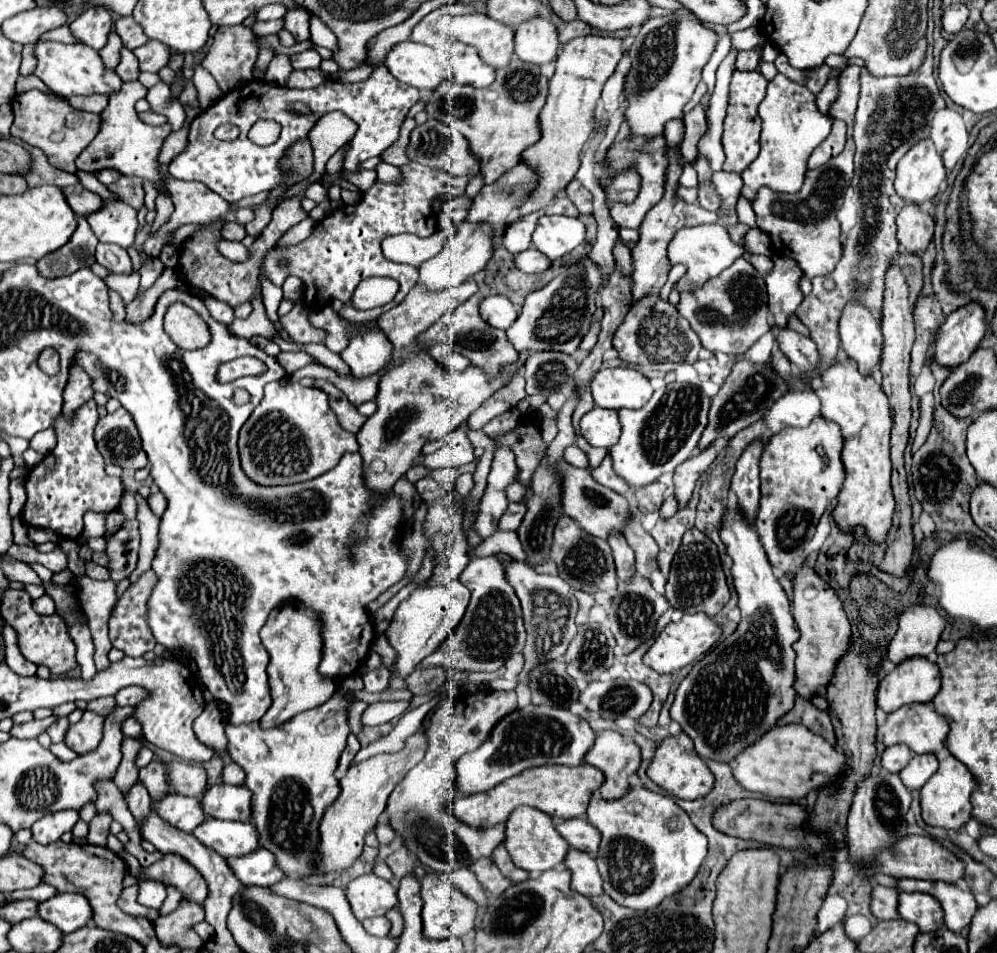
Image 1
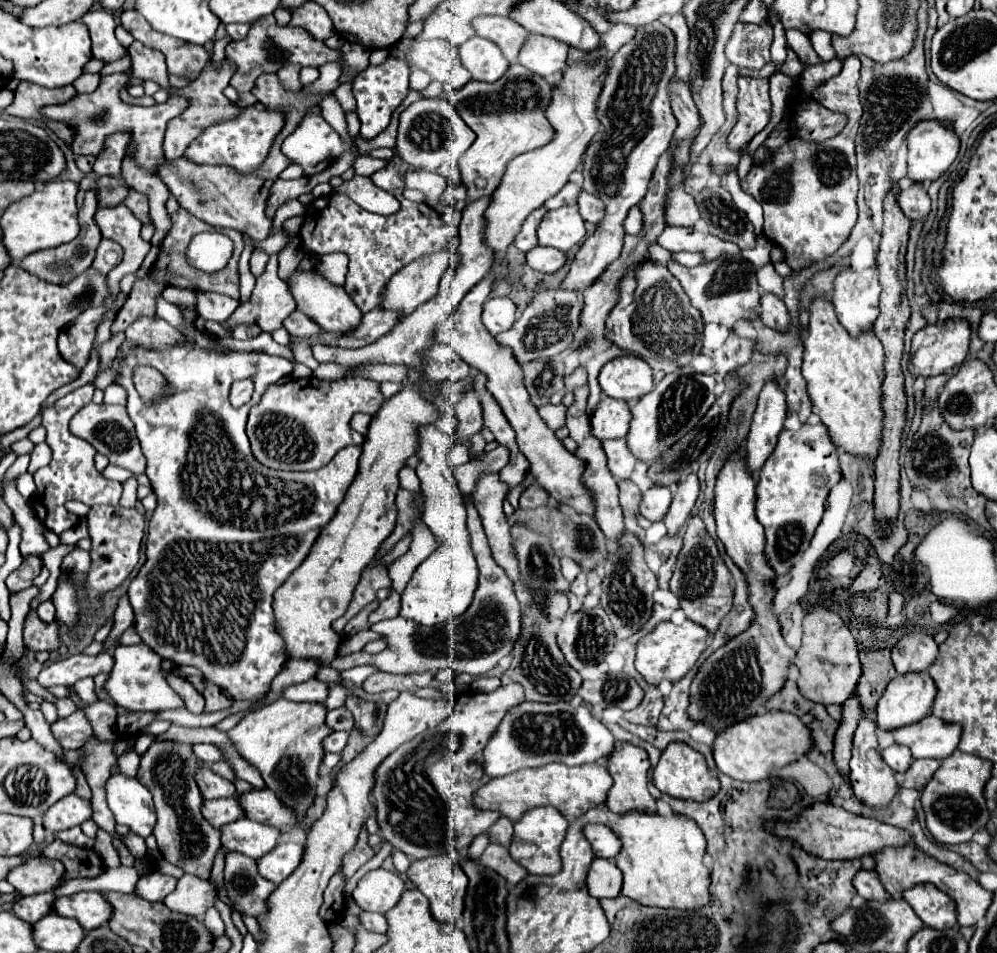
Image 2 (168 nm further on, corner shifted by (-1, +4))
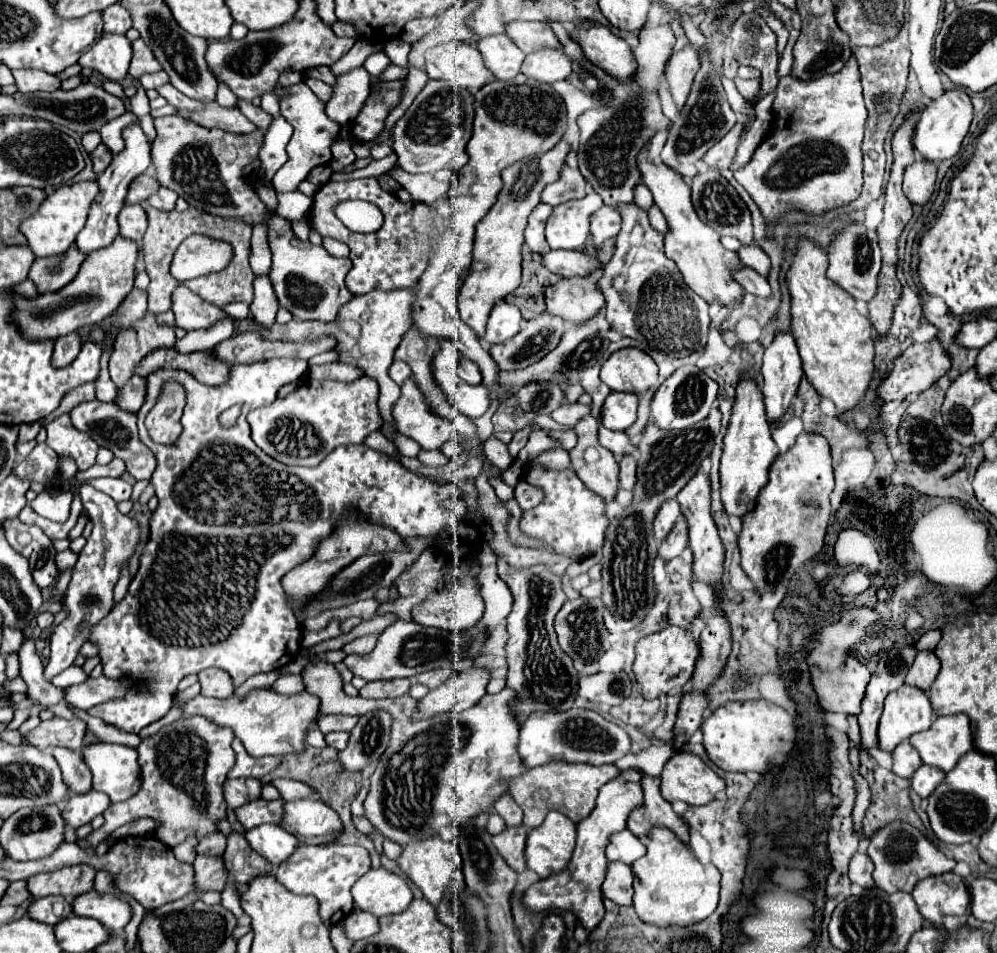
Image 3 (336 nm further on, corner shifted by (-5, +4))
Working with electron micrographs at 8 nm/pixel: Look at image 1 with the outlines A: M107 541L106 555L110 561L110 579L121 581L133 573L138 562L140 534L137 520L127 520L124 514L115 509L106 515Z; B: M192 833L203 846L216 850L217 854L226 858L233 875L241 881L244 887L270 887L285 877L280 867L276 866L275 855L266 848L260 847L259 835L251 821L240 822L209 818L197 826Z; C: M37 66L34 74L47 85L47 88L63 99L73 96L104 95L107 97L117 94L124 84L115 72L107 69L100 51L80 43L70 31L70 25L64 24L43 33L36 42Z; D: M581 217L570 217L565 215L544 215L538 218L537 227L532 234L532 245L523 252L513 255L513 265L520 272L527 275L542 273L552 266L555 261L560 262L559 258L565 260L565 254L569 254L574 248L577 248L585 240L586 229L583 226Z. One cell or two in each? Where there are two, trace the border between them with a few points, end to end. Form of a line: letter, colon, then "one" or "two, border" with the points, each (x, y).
A: one
B: two, border (260, 848), (255, 848), (242, 856), (229, 856), (226, 859)
C: two, border (38, 41), (58, 41), (78, 42)
D: two, border (532, 246), (536, 247), (553, 261)

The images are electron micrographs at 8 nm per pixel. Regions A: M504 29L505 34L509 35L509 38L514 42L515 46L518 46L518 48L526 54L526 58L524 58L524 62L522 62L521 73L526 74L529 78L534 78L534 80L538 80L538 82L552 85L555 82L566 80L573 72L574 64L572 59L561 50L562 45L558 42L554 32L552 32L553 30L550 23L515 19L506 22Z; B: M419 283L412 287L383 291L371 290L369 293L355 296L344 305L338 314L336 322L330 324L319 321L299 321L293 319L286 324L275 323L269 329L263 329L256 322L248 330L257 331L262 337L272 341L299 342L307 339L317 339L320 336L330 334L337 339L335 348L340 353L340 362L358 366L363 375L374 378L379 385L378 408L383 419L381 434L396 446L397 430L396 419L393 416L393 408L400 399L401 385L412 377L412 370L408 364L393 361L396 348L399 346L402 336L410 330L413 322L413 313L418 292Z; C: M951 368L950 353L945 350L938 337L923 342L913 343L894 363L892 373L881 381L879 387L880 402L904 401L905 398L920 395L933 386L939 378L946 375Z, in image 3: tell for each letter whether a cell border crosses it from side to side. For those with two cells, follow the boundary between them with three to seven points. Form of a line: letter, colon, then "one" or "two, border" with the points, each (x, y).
A: two, border (560, 49), (541, 47), (526, 55)
B: two, border (392, 360), (388, 368), (388, 375), (400, 385)
C: one

